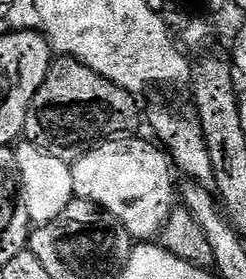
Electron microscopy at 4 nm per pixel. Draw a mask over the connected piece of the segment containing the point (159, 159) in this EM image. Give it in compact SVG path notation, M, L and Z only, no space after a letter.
M119 135L79 152L70 165L72 187L77 200L91 201L112 214L135 242L150 243L176 208L175 174L169 156L153 140L130 136Z

